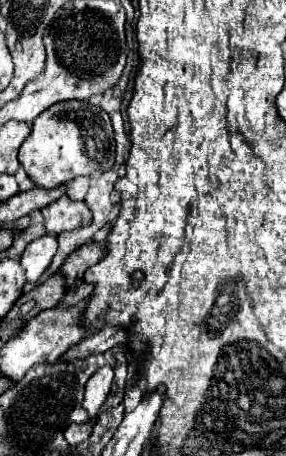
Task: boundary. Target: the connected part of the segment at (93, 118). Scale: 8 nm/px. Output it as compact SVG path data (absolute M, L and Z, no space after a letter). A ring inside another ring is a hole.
M62 101L40 113L32 123L32 131L20 147L18 159L28 177L38 187L58 187L80 175L104 173L114 165L116 141L110 117L104 109L88 101Z

